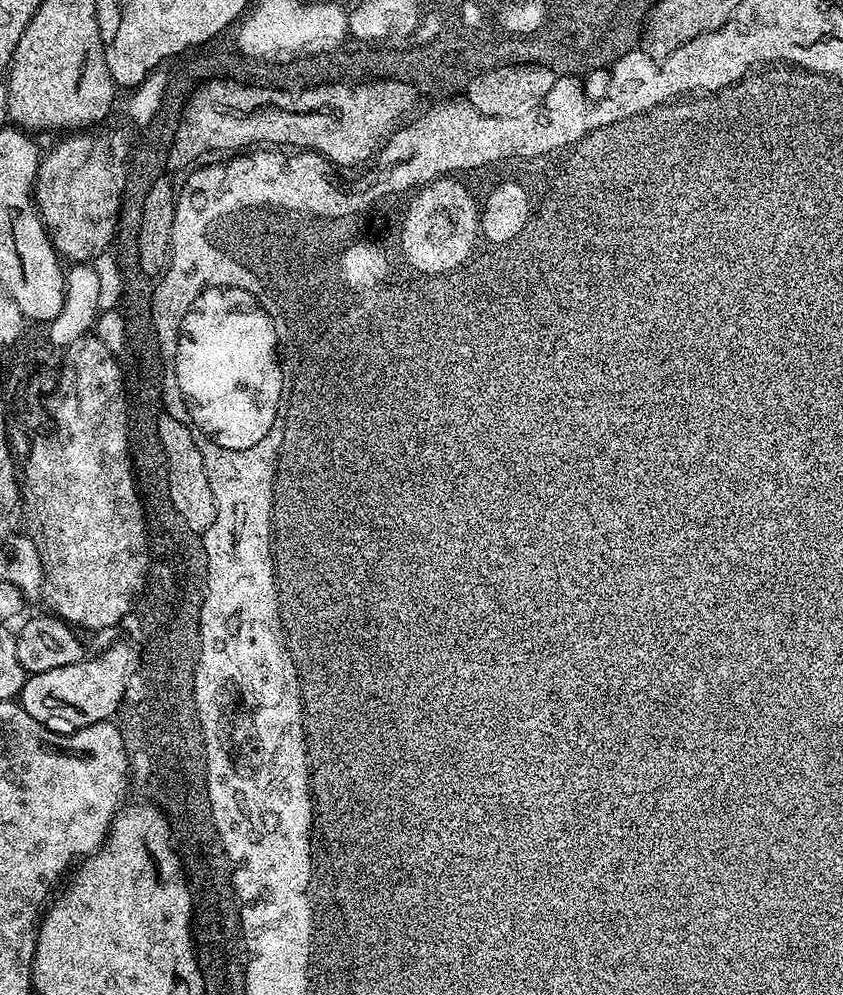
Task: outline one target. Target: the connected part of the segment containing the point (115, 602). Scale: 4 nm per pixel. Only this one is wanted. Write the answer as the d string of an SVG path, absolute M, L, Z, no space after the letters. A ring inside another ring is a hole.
M156 348L156 356L148 352L144 360L148 364L160 364L164 372L156 372L156 384L152 384L152 404L123 404L121 400L110 398L110 392L100 380L97 388L92 390L92 394L82 394L82 380L66 380L66 368L62 369L64 380L58 392L52 392L54 396L51 402L46 404L46 416L52 419L52 425L40 430L37 437L32 440L32 456L25 459L22 464L22 489L21 489L21 517L22 526L31 541L34 542L35 549L38 550L39 560L43 566L43 586L41 588L41 601L44 600L47 611L73 627L88 628L90 630L100 630L116 626L116 618L120 618L126 610L130 610L134 598L138 596L138 590L134 590L134 547L133 540L135 532L120 532L120 528L132 528L132 524L140 524L140 508L136 508L136 496L132 496L132 480L140 480L140 464L136 464L136 456L132 456L132 436L162 436L160 424L156 424L156 412L168 404L168 399L172 396L172 391L168 388L168 356L164 356L164 348ZM156 396L160 396L163 404L156 404Z

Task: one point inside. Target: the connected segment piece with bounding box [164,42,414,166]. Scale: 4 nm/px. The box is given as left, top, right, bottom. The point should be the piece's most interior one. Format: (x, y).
(341, 124)

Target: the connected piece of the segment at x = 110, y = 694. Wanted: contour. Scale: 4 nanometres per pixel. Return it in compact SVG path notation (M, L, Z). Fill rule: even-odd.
M121 640L94 658L90 656L70 666L29 675L18 697L19 703L32 718L47 725L62 722L75 730L105 723L119 711L133 659L131 645Z

